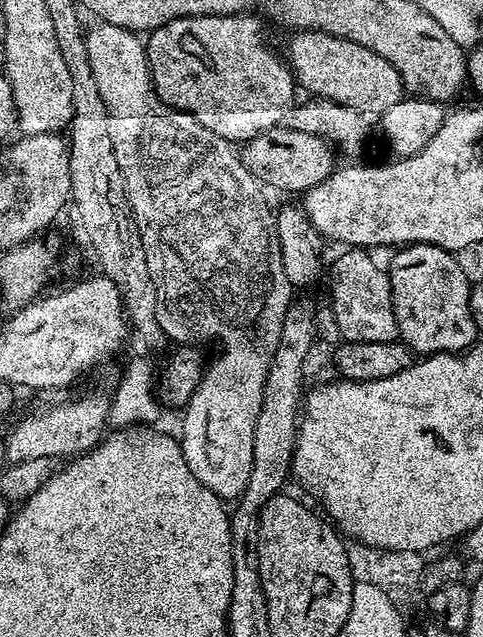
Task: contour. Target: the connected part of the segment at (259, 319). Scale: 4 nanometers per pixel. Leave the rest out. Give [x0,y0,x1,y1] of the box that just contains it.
[87,23,293,502]

